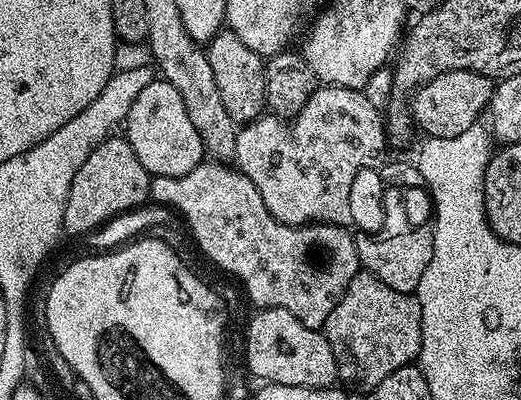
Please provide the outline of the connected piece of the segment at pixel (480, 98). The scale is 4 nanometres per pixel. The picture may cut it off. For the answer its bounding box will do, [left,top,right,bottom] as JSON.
[408,69,496,139]

